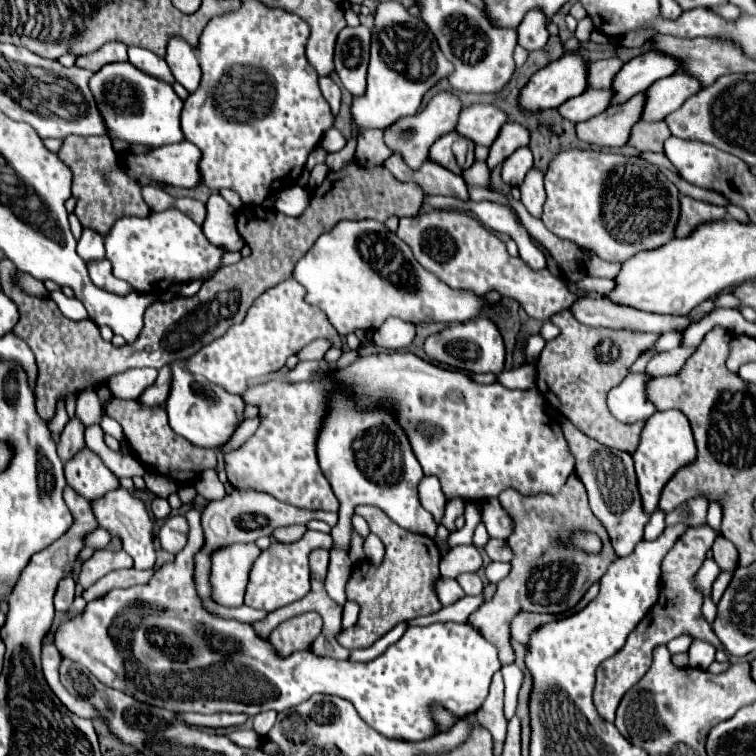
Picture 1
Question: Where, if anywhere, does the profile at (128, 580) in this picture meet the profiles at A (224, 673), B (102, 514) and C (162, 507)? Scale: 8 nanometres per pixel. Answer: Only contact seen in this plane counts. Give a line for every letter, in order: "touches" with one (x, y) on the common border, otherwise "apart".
A: touches (124, 588)
B: touches (142, 569)
C: apart

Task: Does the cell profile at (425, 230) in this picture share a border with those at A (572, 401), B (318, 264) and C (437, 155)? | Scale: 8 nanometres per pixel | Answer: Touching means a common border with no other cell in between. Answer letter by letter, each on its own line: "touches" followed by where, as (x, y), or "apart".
A: touches (559, 312)
B: touches (431, 271)
C: apart

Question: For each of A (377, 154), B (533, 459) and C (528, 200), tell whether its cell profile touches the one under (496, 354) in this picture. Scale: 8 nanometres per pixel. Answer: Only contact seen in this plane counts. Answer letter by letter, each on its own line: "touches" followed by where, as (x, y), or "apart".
A: apart
B: touches (451, 368)
C: apart

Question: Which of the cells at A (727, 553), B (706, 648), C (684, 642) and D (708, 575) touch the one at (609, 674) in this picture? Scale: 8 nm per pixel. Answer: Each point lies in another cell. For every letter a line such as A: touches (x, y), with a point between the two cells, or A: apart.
A: touches (712, 545)
B: touches (707, 641)
C: touches (680, 635)
D: touches (692, 579)

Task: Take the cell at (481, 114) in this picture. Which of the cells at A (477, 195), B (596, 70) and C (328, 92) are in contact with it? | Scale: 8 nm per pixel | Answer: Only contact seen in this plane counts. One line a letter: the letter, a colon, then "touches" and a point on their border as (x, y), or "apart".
A: apart
B: apart
C: apart

